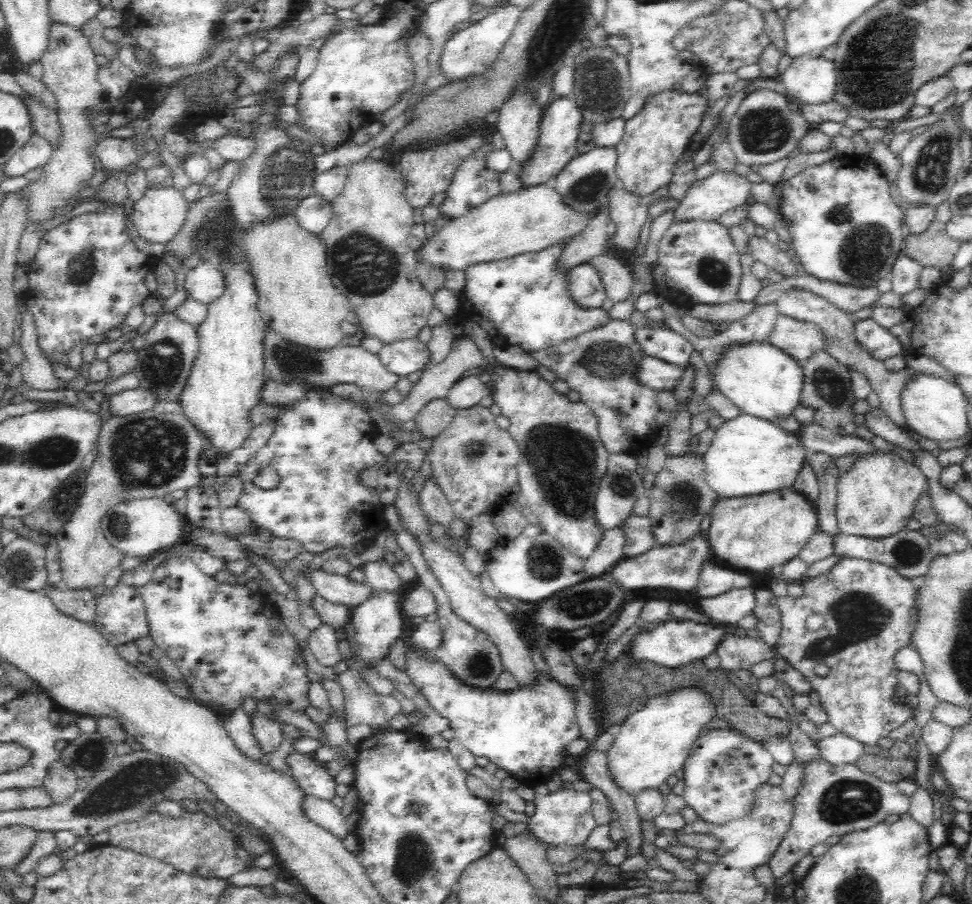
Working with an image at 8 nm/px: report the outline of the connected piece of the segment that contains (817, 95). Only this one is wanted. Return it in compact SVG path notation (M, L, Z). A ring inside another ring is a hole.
M800 56L778 76L784 83L787 97L804 104L826 104L835 101L837 75L833 62L823 57Z

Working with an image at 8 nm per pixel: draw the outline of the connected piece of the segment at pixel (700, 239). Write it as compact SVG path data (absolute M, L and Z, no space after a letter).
M676 220L658 242L655 284L672 288L692 304L728 304L741 301L738 287L742 278L740 255L728 235L728 228L717 221Z

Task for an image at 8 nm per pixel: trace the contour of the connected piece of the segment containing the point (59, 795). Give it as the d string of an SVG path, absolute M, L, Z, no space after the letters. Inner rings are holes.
M62 761L53 762L48 767L43 787L47 796L51 797L52 804L62 804L70 800L77 792L76 775L70 767L62 765Z

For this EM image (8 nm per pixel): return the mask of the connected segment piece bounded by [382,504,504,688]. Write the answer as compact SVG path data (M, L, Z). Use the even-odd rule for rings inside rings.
M385 504L382 509L384 521L388 531L392 531L395 535L395 540L400 549L410 563L415 568L418 580L433 596L436 601L436 612L438 614L437 621L443 630L442 644L433 653L438 658L440 663L446 665L450 672L468 686L476 688L490 688L496 682L496 678L500 676L503 665L499 656L497 647L493 644L490 637L486 633L474 628L468 622L462 620L453 610L448 599L447 593L442 589L440 582L434 577L434 574L429 570L428 565L424 561L421 554L421 549L417 541L409 534L408 531L402 529L402 523L399 519L399 514L395 510L393 504Z

